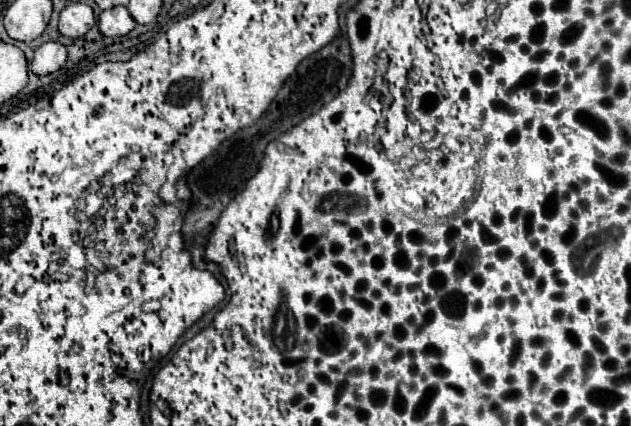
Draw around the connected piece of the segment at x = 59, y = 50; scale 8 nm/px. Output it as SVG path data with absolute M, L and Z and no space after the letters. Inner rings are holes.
M46 42L42 44L36 52L34 52L34 60L32 60L32 72L38 76L44 74L52 74L56 70L60 70L64 66L68 58L66 46L60 42Z

